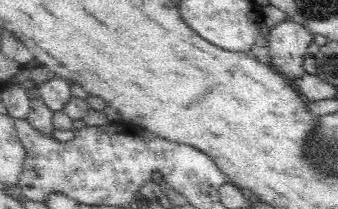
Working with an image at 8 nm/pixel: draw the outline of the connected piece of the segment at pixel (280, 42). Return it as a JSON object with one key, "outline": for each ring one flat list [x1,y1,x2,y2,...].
{"outline":[[287,19,269,28,265,39,271,67,289,81,303,76,302,60,313,41,312,34,305,26]]}

